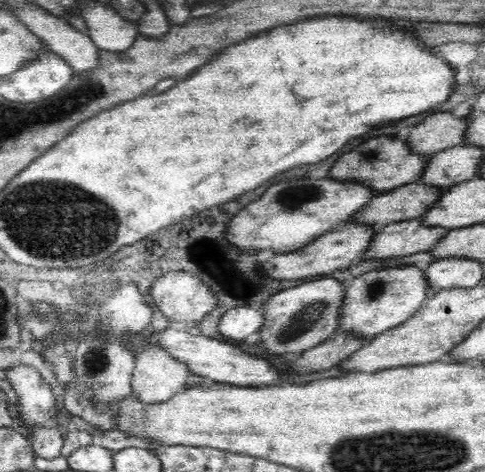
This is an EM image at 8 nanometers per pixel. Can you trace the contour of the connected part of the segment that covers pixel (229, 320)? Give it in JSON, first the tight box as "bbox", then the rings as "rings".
{"bbox":[218,307,264,341],"rings":[[[236,307],[226,311],[218,323],[219,333],[231,341],[241,341],[251,333],[257,333],[264,325],[261,307]]]}

